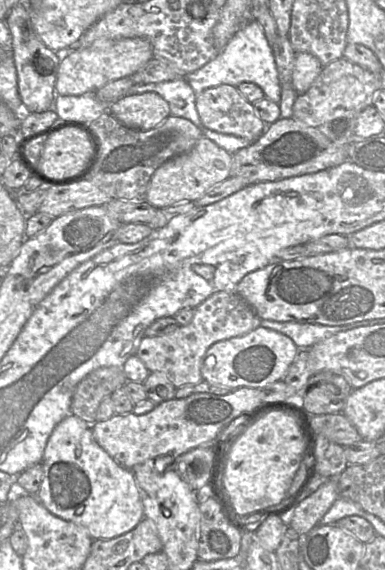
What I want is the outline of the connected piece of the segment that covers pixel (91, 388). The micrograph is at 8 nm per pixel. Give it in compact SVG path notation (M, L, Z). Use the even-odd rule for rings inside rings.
M101 367L90 372L76 386L71 403L71 411L88 424L96 422L101 401L124 386L128 379L120 367Z

